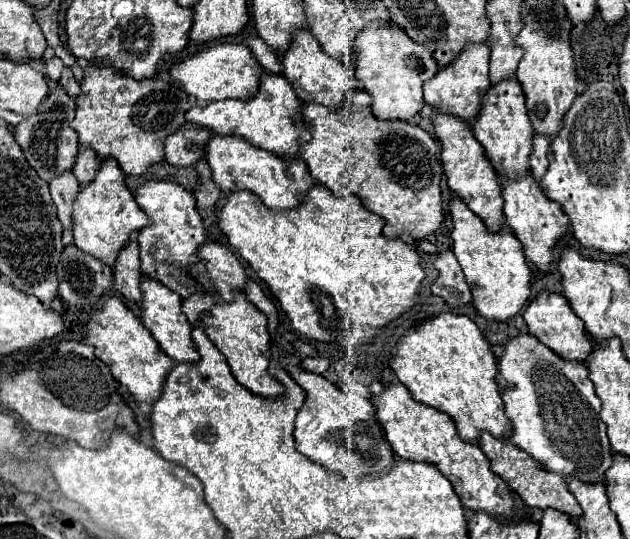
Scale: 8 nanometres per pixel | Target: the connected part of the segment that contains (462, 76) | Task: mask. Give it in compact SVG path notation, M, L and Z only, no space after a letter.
M469 43L469 47L465 47L465 51L461 51L449 67L439 69L439 73L423 85L423 95L425 103L431 109L439 113L451 113L455 117L461 117L461 121L471 123L481 111L481 101L489 87L489 47Z

